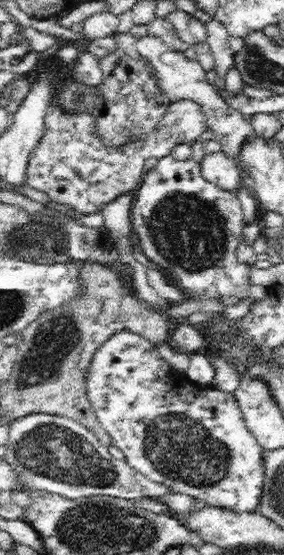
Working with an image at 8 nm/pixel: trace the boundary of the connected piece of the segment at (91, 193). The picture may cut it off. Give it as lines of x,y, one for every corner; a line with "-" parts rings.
191,100
173,102
161,118
157,129
149,137
146,137
143,141
135,142
123,151
116,151
116,149
108,149
103,145
97,133
97,124
93,114
68,115
61,108
54,106
48,109
45,116
45,135
31,153
28,167
28,185
34,190
47,193
52,201
69,205
84,215
101,212
108,203
127,194
129,190
138,189
141,186
146,174
144,173
144,170
146,170
144,162
148,158
160,160
171,155
172,148
176,148
178,144
194,143
207,127
207,116
197,102

